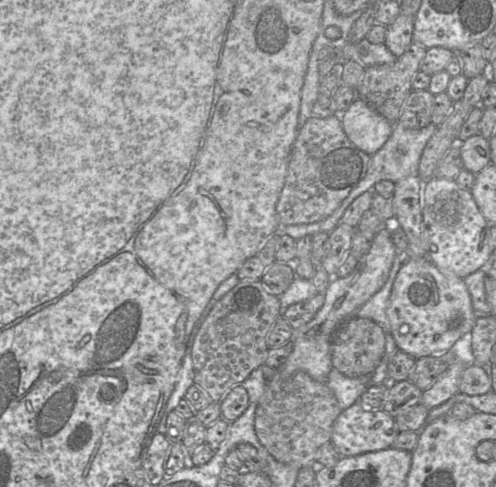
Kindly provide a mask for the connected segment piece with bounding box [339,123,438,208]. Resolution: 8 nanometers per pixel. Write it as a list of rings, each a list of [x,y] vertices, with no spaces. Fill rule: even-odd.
[[[398,123],[393,124],[392,133],[380,150],[370,156],[368,169],[364,178],[344,199],[339,208],[347,208],[362,193],[373,190],[375,184],[382,180],[397,182],[408,176],[418,175],[419,161],[423,149],[438,126],[433,123],[421,129],[407,129]]]

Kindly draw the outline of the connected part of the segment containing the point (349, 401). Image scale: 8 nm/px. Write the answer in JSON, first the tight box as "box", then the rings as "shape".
{"box":[326,367,370,410],"shape":[[[333,367],[326,384],[333,391],[341,410],[344,410],[359,402],[361,394],[370,384],[370,377],[347,377]]]}

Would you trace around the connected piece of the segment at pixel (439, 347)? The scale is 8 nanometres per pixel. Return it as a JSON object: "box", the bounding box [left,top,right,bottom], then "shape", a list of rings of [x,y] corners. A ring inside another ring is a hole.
{"box":[387,256,478,358],"shape":[[[410,256],[401,266],[392,286],[387,316],[390,333],[399,350],[414,358],[444,354],[465,334],[471,332],[478,316],[464,279],[447,269],[436,266],[428,258]]]}

